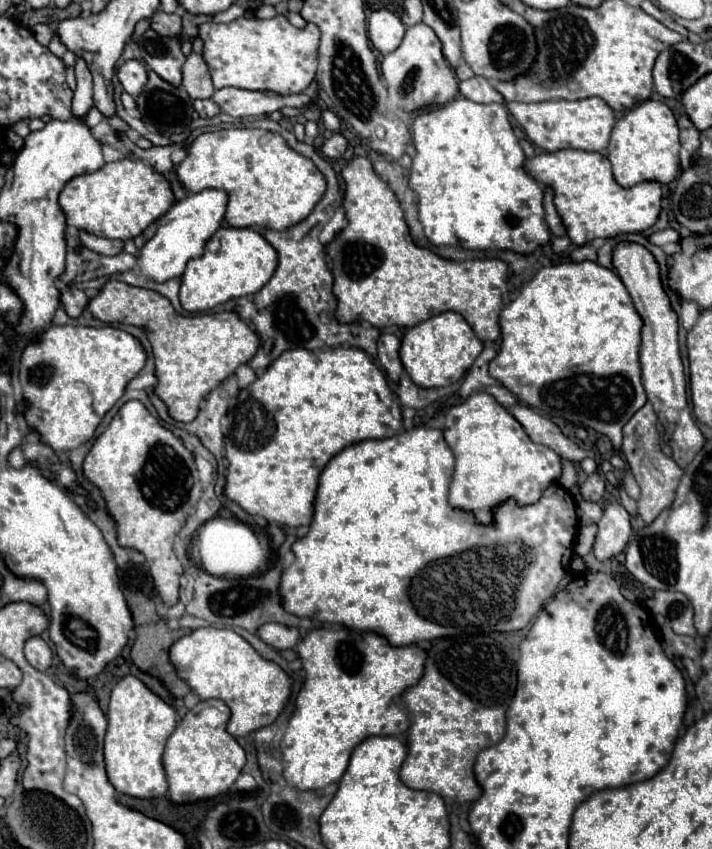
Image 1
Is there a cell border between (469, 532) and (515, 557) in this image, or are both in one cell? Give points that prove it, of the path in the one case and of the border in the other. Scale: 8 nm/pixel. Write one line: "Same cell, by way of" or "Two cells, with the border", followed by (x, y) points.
Same cell, by way of (494, 539)

